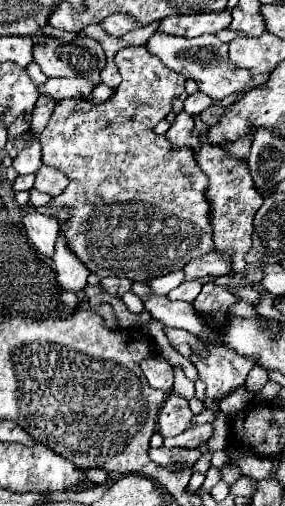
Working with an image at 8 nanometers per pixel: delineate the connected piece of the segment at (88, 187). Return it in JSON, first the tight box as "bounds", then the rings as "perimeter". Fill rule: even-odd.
{"bounds":[33,46,215,282],"perimeter":[[[145,46],[117,52],[115,64],[123,82],[111,100],[103,104],[61,100],[56,103],[47,126],[41,130],[41,160],[43,164],[61,170],[69,178],[69,186],[61,196],[55,196],[51,204],[33,208],[33,212],[53,216],[61,204],[69,204],[69,208],[73,208],[73,220],[69,220],[69,228],[65,228],[65,238],[69,238],[69,248],[77,252],[77,258],[99,278],[119,276],[147,282],[181,270],[189,260],[215,250],[211,204],[205,196],[209,178],[197,166],[193,152],[187,146],[173,146],[165,136],[153,132],[155,124],[171,111],[173,98],[185,90],[187,78],[165,68],[155,56],[149,56]]]}

